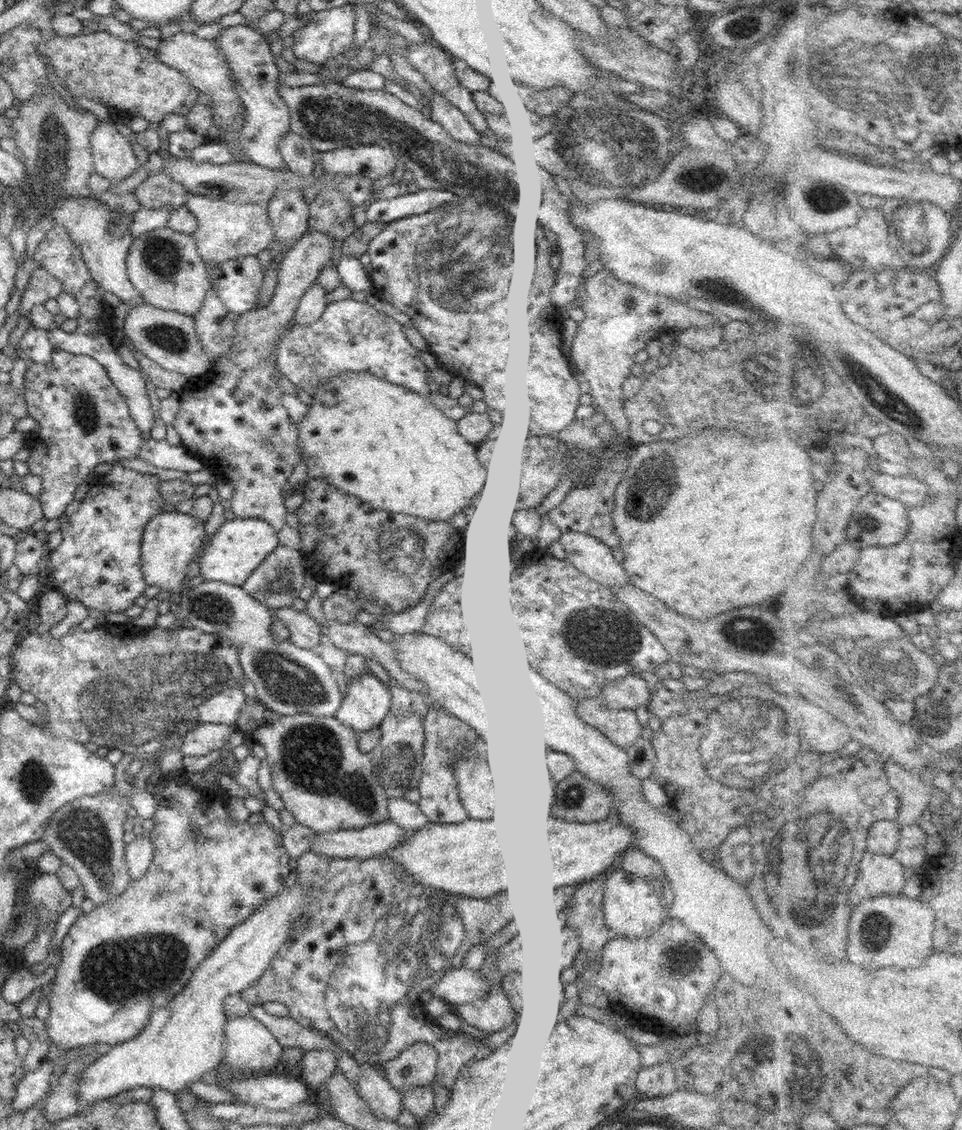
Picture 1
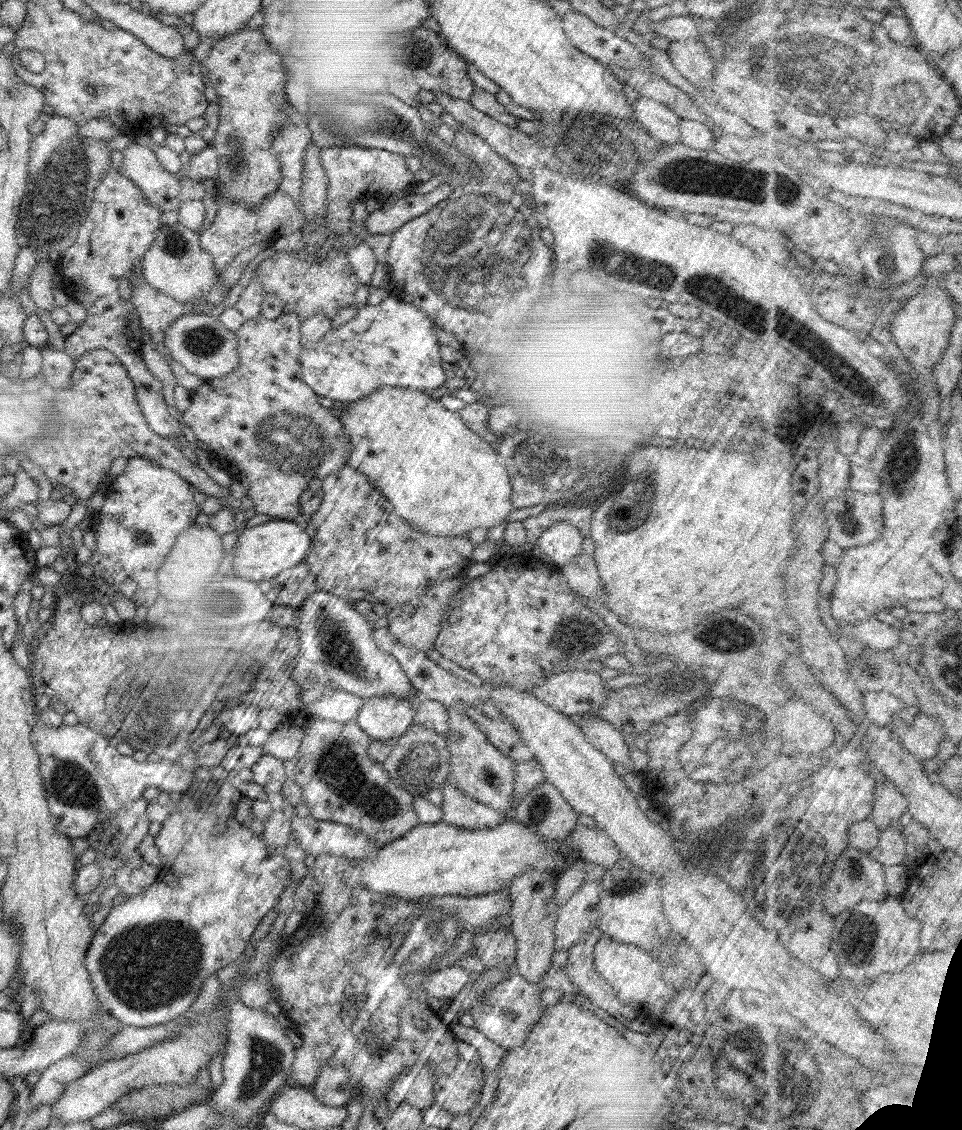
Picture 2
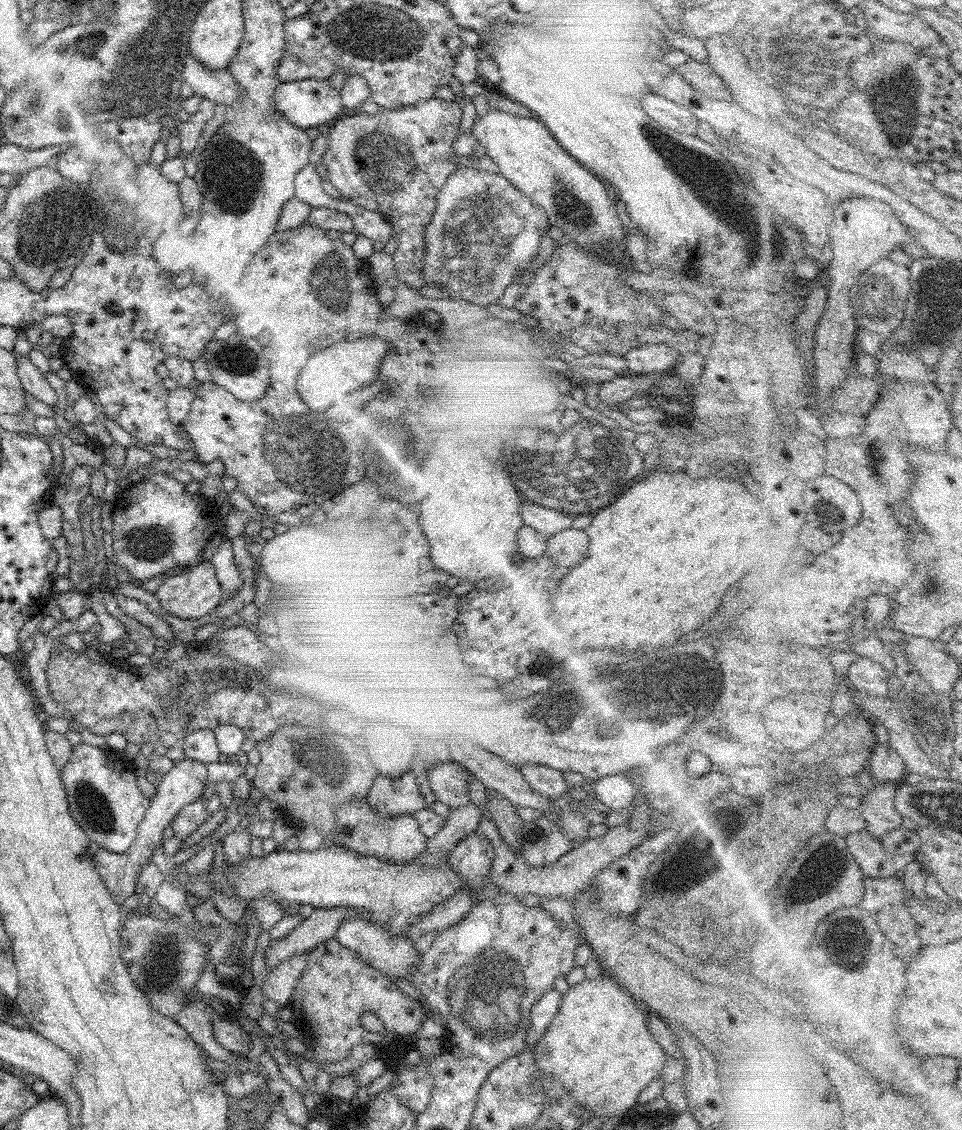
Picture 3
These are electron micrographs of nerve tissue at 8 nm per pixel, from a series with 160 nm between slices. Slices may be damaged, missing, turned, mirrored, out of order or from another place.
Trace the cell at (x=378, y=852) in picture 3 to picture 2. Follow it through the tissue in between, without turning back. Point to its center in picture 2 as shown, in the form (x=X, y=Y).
(x=340, y=784)

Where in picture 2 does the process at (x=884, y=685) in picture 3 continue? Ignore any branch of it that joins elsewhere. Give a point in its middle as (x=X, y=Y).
(x=882, y=707)

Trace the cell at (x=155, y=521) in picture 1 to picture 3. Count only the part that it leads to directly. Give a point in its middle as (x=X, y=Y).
(x=196, y=594)

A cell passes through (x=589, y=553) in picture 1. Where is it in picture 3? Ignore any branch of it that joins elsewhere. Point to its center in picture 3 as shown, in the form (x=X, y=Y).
(x=548, y=522)

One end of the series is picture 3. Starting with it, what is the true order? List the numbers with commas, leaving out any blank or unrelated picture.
3, 2, 1

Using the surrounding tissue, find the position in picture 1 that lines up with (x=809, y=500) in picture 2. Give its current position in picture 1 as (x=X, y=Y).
(x=821, y=500)

